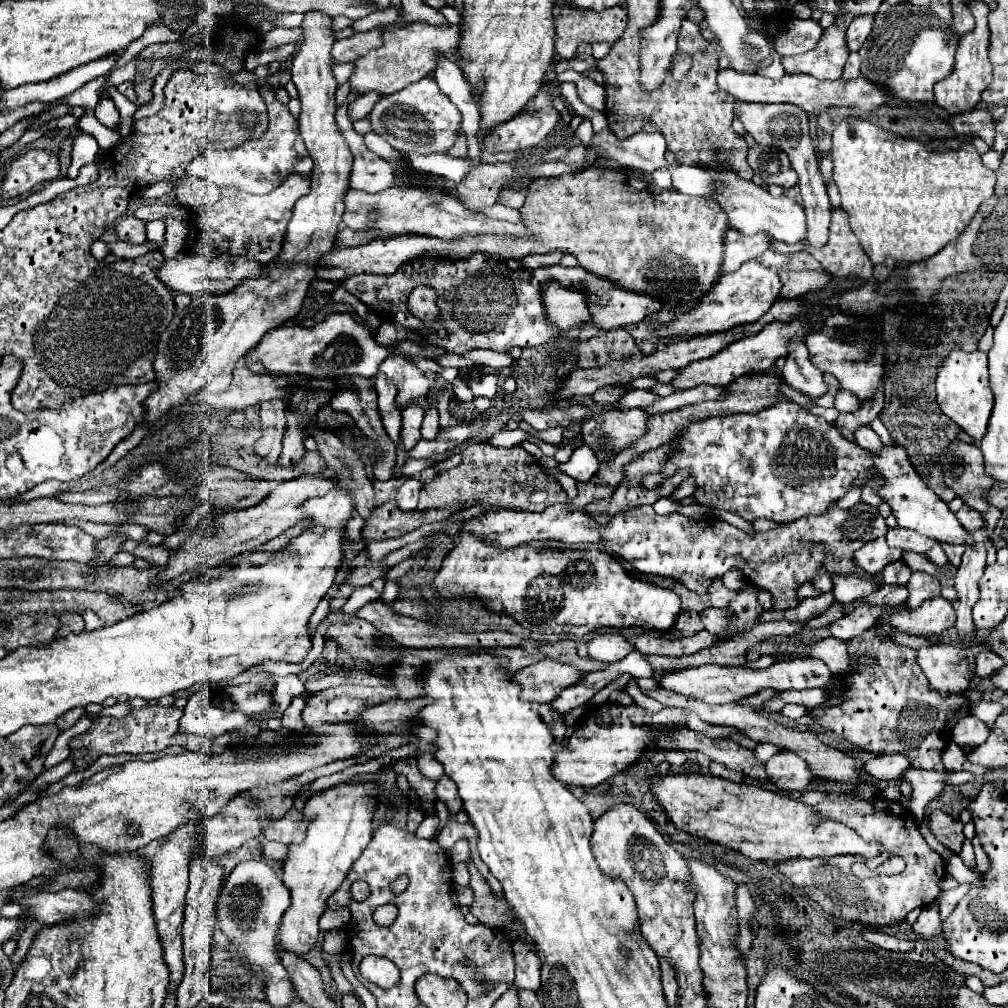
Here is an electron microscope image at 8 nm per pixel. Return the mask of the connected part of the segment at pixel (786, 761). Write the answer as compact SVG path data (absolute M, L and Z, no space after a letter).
M778 752L766 764L768 780L782 792L802 792L812 782L808 764L794 752Z

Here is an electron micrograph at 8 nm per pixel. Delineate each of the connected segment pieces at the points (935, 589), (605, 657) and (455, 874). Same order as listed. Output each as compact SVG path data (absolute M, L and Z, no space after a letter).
M912 572L906 586L910 590L910 598L906 602L910 610L918 608L924 600L930 600L930 598L940 594L940 582L926 572Z
M596 634L594 640L588 642L588 654L602 662L618 662L630 652L634 652L634 646L620 634Z
M454 864L454 866L452 866L452 880L454 880L454 884L468 886L468 880L470 880L468 866L466 866L466 864Z

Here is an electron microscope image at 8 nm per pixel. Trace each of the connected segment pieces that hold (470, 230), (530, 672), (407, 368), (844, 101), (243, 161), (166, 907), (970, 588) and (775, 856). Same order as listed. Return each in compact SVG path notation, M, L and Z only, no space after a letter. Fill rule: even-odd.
M388 188L378 194L366 194L360 190L352 190L346 194L346 212L342 222L356 232L378 232L384 236L394 234L426 234L444 240L460 238L464 234L508 234L508 236L526 236L526 228L522 224L512 224L506 220L494 220L480 212L466 210L458 200L450 194L430 192L426 188ZM376 212L378 218L374 224L368 224L368 214Z
M540 660L514 674L514 680L522 686L522 700L550 704L566 686L580 682L584 674L570 664L560 664L554 660Z
M390 356L380 364L380 372L384 372L386 378L396 384L398 388L396 402L402 406L428 392L428 384L430 384L428 376L408 358Z
M726 68L726 70L718 70L718 86L744 102L764 102L764 104L786 102L786 104L800 106L808 114L820 114L824 108L830 108L830 106L850 106L850 108L860 108L870 112L890 100L888 92L884 92L882 88L878 88L876 84L864 78L856 78L848 82L844 80L830 82L830 80L816 80L814 76L808 76L808 74L784 74L780 80L770 80L758 74L740 74L740 72L734 72L732 68Z
M270 84L258 86L258 90L268 106L270 116L270 126L264 136L260 140L248 140L234 150L206 150L186 166L188 176L206 178L220 188L238 188L248 194L268 194L282 184L282 178L290 174L310 176L312 158L298 132L298 120L290 114L286 104L280 104L274 98L274 90Z
M188 822L180 826L176 832L168 836L168 840L158 848L156 856L150 860L152 862L152 912L154 912L154 922L158 930L158 938L164 950L164 962L170 970L170 990L176 994L178 984L182 982L182 972L184 972L184 960L182 960L182 940L180 940L180 928L182 928L182 916L184 916L184 896L188 888L188 854L190 848L194 848L194 840L198 836L198 822Z
M982 528L982 530L972 532L972 540L974 540L974 546L966 548L962 556L962 564L954 578L958 600L952 602L956 616L958 616L956 628L964 644L968 644L968 640L972 638L972 630L974 630L972 608L978 602L978 580L982 578L982 572L986 566L986 544L990 542L990 536L986 528Z
M710 772L668 774L650 786L658 804L664 808L676 828L696 838L738 850L752 860L788 860L788 858L830 858L838 854L860 854L874 858L880 844L864 842L852 828L834 820L822 820L794 798L766 790L754 784L736 784ZM814 820L820 824L814 826Z

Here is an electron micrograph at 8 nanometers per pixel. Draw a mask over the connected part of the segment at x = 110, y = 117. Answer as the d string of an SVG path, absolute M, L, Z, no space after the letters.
M100 98L100 102L96 104L96 118L100 124L106 124L108 128L112 128L120 120L118 108L110 98Z

